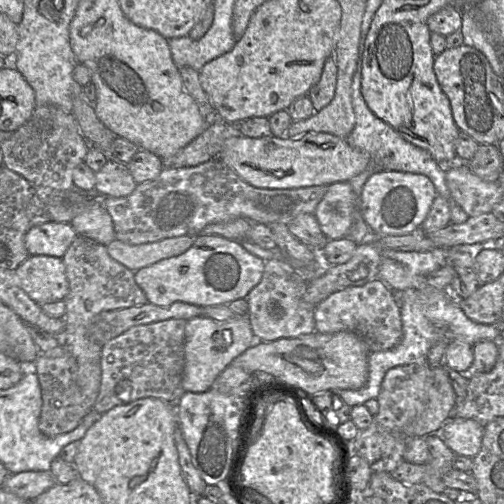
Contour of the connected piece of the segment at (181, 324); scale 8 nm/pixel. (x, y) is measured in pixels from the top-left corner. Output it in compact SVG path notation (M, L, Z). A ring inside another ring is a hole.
M168 319L160 322L134 326L102 346L101 385L93 406L99 414L142 398L157 398L175 404L185 393L182 377L185 363L185 319Z

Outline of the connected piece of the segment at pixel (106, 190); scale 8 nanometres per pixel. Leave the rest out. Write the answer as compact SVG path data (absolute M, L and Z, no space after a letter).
M113 159L95 173L94 189L103 197L126 197L136 186L127 165Z

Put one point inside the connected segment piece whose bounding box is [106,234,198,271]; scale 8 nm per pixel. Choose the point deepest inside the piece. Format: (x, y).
(134, 257)

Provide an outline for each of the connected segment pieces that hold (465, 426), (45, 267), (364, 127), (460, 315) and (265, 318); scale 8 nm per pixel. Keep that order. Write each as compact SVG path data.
M450 418L439 434L455 455L473 458L481 449L484 427L473 419Z
M29 255L14 273L23 291L39 305L63 300L68 293L66 269L61 258Z
M358 57L357 68L352 80L352 105L356 120L353 130L348 135L346 140L352 147L367 152L370 155L371 164L366 170L348 181L352 190L358 197L358 205L354 213L354 221L351 229L345 238L353 240L356 244L360 244L369 236L370 228L363 220L360 212L360 195L363 185L367 179L373 173L379 171L399 171L425 175L434 185L436 194L448 200L450 207L450 223L462 224L466 222L469 216L450 196L450 192L445 180L446 169L441 164L438 164L428 151L406 141L397 131L395 131L386 122L378 118L369 109L361 92L361 69L361 59Z
M449 287L438 290L419 291L407 289L396 293L400 304L402 322L402 340L393 348L385 351L370 352L368 357L369 376L367 383L357 390L328 390L336 393L350 407L364 405L370 399L376 399L386 372L396 366L412 363L428 364L429 350L441 340L459 340L472 346L479 341L500 341L501 326L478 324L470 320L460 308L460 301L449 292Z
M272 259L265 262L260 282L246 297L248 318L257 341L273 342L315 332L315 306L303 300L306 289L307 282L286 260Z

